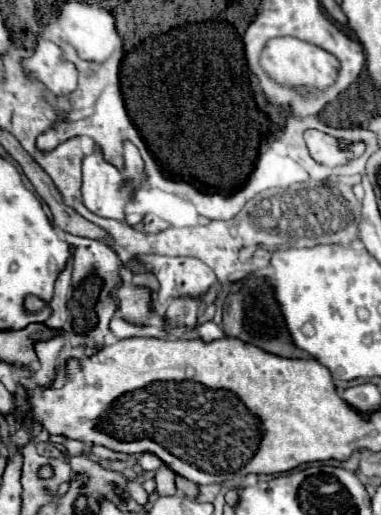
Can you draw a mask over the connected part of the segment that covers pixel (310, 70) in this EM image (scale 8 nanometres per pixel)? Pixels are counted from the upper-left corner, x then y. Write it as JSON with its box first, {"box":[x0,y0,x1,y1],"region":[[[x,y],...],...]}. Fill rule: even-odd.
{"box":[261,37,339,89],"region":[[[277,37],[265,45],[265,49],[261,53],[261,67],[273,81],[277,81],[281,85],[291,85],[291,87],[311,85],[317,89],[325,89],[335,81],[339,61],[331,53],[327,53],[311,43],[299,41],[295,37]]]}

